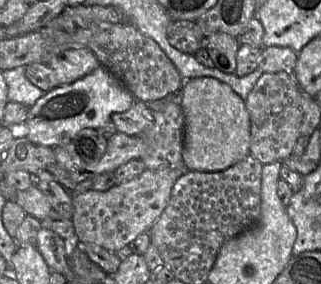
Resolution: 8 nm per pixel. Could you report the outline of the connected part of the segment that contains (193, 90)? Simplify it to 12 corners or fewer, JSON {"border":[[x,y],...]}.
{"border":[[211,77],[186,79],[183,160],[223,171],[250,154],[244,100]]}

